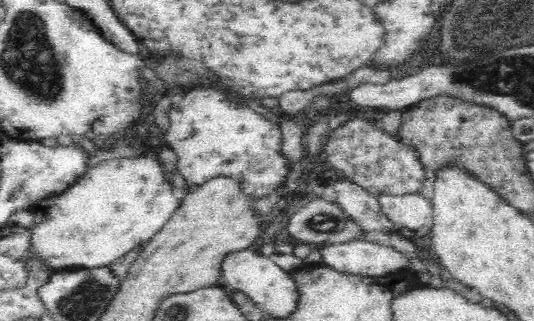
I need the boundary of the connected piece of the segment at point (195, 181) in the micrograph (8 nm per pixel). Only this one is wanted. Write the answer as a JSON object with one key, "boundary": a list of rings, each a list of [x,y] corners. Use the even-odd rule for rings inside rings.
{"boundary":[[[193,89],[183,97],[183,105],[169,113],[169,121],[171,127],[163,135],[162,147],[165,143],[179,157],[176,170],[190,188],[221,175],[239,181],[243,187],[240,192],[250,201],[257,201],[286,187],[292,167],[282,152],[283,133],[277,123],[267,121],[263,115],[223,97],[215,89]]]}

